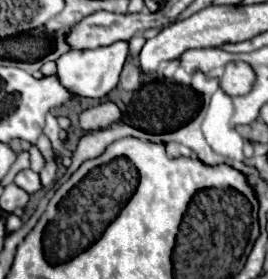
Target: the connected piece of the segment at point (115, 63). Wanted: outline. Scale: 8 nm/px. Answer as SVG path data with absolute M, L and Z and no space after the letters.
M119 40L109 46L99 46L95 50L69 50L57 60L57 76L61 78L61 84L69 88L71 92L85 96L85 98L103 98L107 96L119 82L119 74L125 66L125 60L129 56L129 42Z

